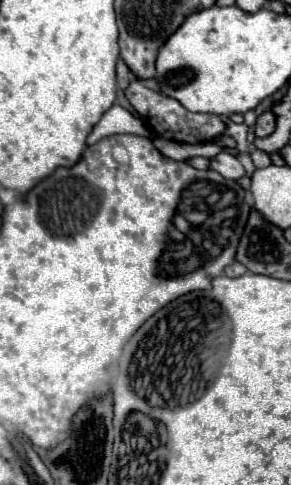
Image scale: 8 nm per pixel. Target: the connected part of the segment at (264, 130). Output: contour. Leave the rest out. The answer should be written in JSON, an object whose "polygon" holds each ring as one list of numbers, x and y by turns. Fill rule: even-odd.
{"polygon":[[271,111,259,115,257,125,255,125,255,135,257,137,269,137,275,131,275,115]]}

